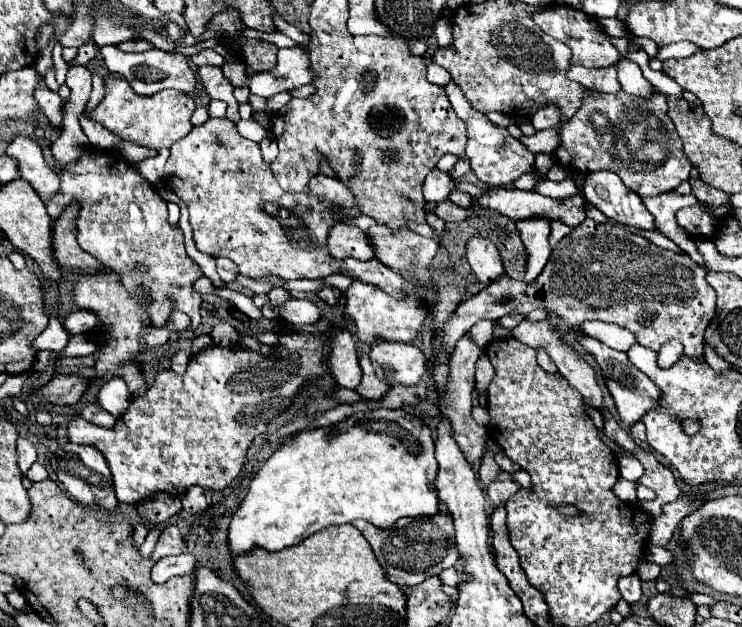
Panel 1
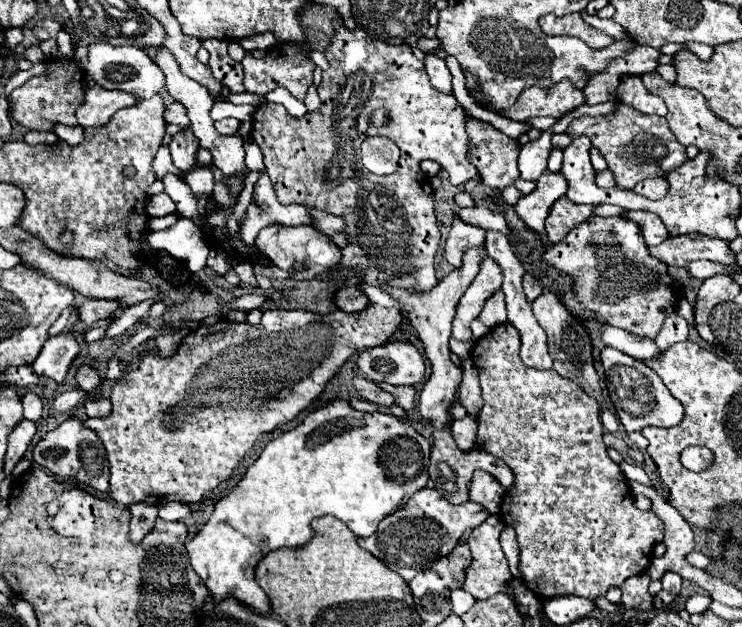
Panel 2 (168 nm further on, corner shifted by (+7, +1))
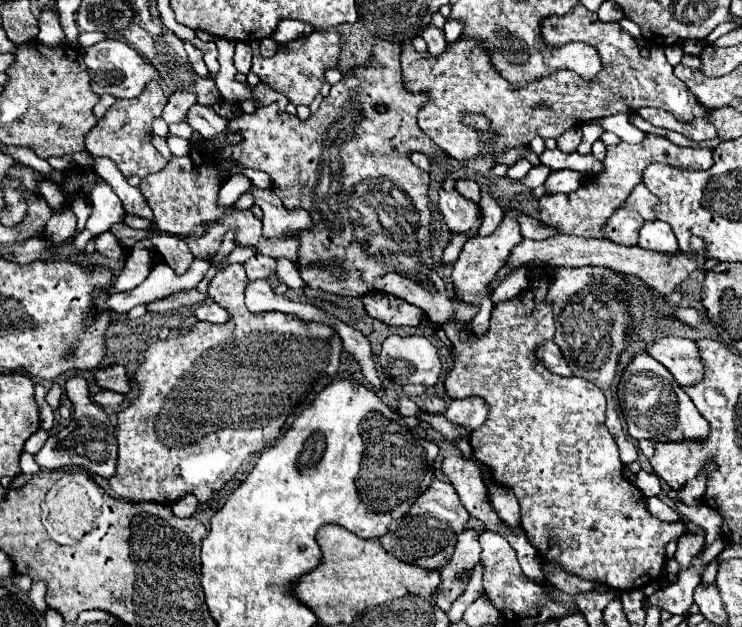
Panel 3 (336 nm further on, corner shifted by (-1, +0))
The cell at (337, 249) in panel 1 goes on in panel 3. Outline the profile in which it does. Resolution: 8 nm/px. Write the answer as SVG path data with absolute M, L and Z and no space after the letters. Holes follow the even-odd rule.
M190 156L176 158L166 164L166 168L158 174L150 174L148 178L140 180L140 192L144 194L148 206L154 212L156 224L160 224L160 230L168 230L174 236L180 236L188 240L190 252L194 258L208 258L212 260L218 254L218 248L222 244L222 238L226 232L234 232L236 246L252 246L256 248L256 254L272 256L272 258L288 258L292 264L296 264L298 256L298 238L290 238L284 242L268 242L262 236L262 222L252 214L252 210L236 210L234 206L218 206L218 190L224 184L224 178L218 170L216 162L202 162L194 164ZM206 224L206 230L202 236L194 236L194 228Z

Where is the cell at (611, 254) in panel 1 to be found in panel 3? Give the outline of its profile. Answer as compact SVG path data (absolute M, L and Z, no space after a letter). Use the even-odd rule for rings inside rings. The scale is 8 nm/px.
M620 208L608 220L608 224L604 228L604 236L612 242L634 246L638 240L638 230L642 228L642 224L644 224L644 220L640 218L640 214L636 210Z

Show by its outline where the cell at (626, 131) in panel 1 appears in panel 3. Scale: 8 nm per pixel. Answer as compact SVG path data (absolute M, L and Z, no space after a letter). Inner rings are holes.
M648 134L648 138L638 146L620 142L618 146L608 146L604 158L604 170L594 174L594 180L586 178L584 184L581 184L577 190L567 194L544 194L538 202L540 220L548 226L554 226L562 234L574 234L582 238L604 238L602 234L604 222L608 222L608 218L628 200L634 186L642 182L644 168L650 166L652 162L662 162L682 170L708 170L714 164L712 150L682 148L658 134Z

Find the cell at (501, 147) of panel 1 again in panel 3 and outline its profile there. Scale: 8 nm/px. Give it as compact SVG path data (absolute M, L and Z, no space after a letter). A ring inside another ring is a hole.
M428 24L428 28L424 28L422 38L428 44L428 52L430 54L442 54L446 48L446 38L444 38L444 30L436 28L434 24Z

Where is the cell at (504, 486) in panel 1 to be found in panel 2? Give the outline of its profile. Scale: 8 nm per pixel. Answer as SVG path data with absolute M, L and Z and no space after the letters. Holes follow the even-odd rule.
M424 487L408 501L404 509L382 519L372 537L358 537L358 545L388 565L388 569L396 571L406 583L410 583L420 571L430 569L440 557L452 553L466 529L478 527L488 517L490 513L484 509L484 505L450 505L442 495L436 493L436 489Z

